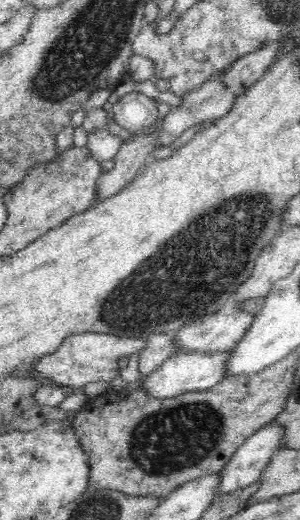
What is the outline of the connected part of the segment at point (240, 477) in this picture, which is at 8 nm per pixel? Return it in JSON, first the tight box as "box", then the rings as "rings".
{"box":[220,423,284,494],"rings":[[[270,423],[247,437],[220,470],[220,494],[233,494],[258,482],[271,457],[282,448],[284,426]]]}

